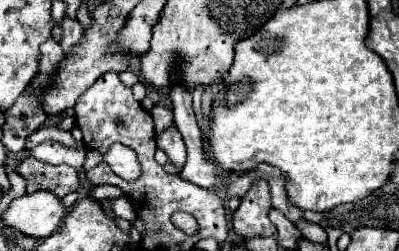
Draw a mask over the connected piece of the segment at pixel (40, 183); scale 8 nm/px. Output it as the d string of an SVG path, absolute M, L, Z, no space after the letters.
M27 157L19 165L17 173L27 181L27 193L45 189L55 193L57 197L65 197L67 193L79 189L79 173L69 165L53 167L49 163Z

